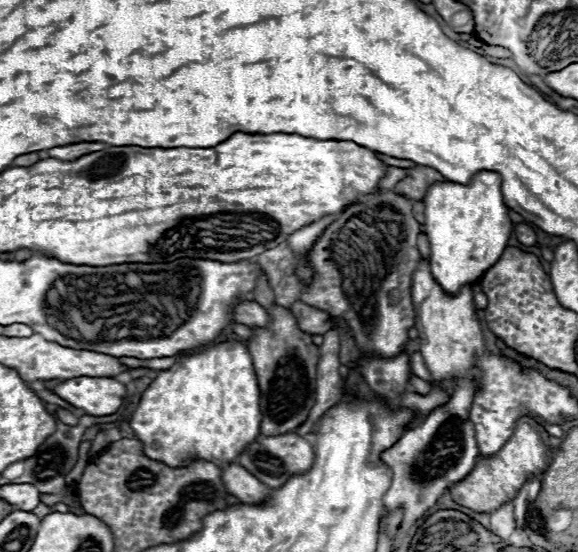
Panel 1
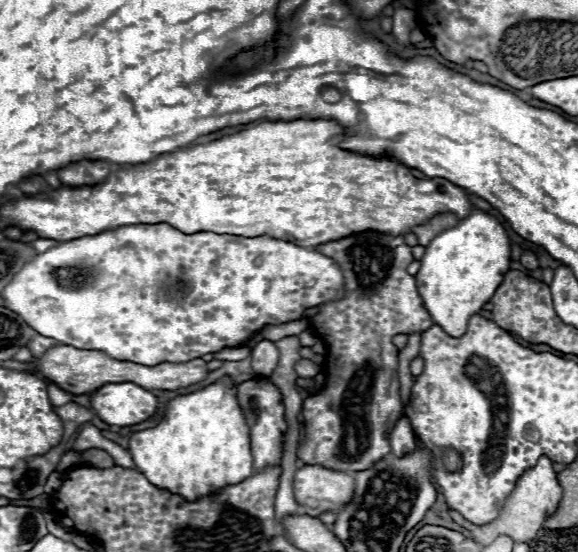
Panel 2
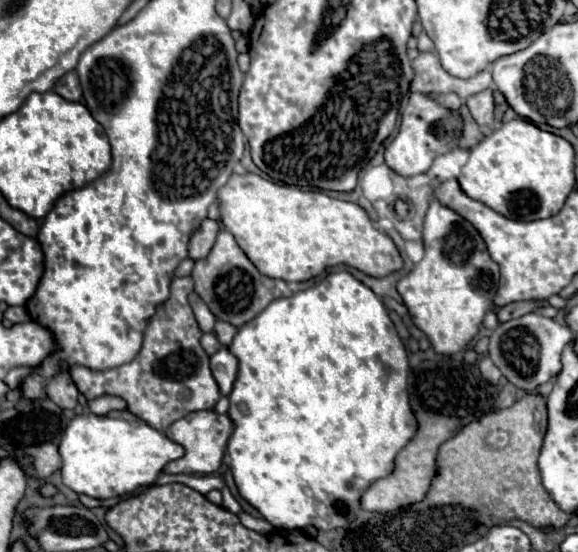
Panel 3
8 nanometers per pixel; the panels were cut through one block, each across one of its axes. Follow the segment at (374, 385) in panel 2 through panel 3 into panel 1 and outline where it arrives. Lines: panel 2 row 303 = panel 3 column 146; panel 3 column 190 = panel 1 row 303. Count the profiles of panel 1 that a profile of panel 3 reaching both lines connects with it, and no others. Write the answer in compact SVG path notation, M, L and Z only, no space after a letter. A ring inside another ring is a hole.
M380 192L372 194L366 200L350 206L316 242L312 254L310 254L310 266L316 270L316 278L312 286L302 286L298 278L294 276L294 266L298 258L290 250L286 242L280 246L266 250L258 254L254 260L262 266L262 270L268 274L270 288L276 294L276 302L280 306L292 306L296 300L304 300L310 306L316 306L320 310L328 310L332 316L340 316L348 322L348 326L354 332L356 344L366 354L400 354L400 350L408 344L408 330L414 326L414 304L410 296L410 278L420 262L420 252L416 246L416 238L420 234L420 224L412 216L412 202L396 192Z

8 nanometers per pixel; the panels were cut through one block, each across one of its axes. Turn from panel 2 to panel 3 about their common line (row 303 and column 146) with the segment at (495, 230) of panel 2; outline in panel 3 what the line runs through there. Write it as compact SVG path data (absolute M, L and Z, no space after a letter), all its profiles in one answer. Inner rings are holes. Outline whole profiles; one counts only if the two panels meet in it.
M128 410L104 416L74 416L64 430L58 450L62 456L62 482L78 494L100 500L132 494L140 486L152 486L168 462L184 456L184 448L178 442L136 420Z

